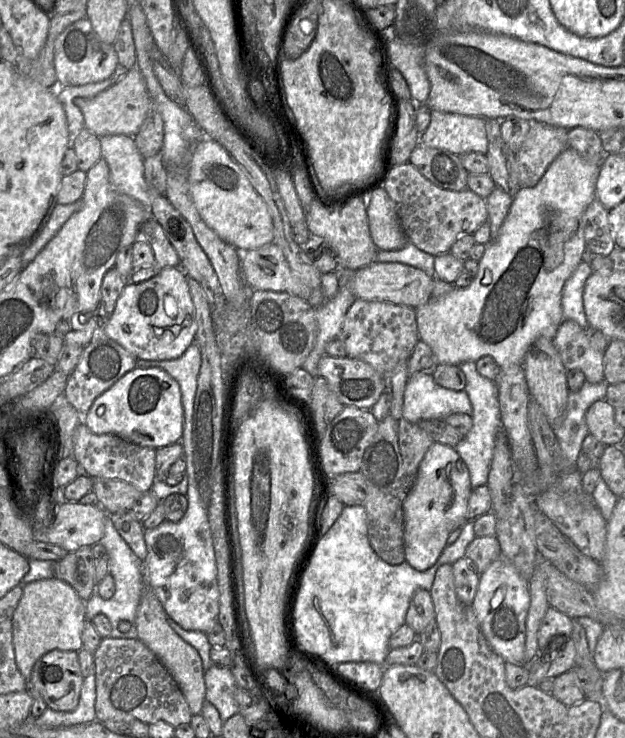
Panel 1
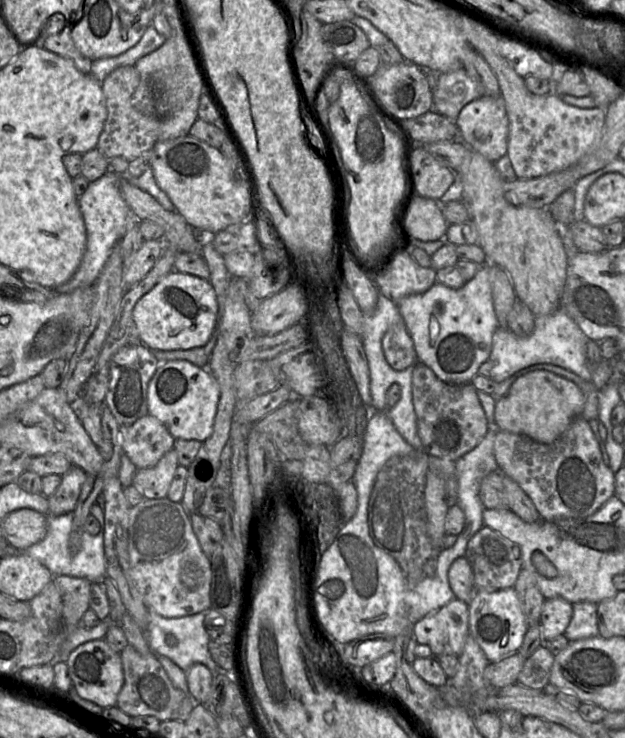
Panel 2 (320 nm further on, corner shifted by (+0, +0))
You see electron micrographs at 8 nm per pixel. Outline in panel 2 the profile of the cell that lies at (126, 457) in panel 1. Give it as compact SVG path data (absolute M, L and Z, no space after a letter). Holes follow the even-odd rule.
M151 415L129 426L120 426L120 435L123 454L137 469L155 466L176 441L166 426Z

